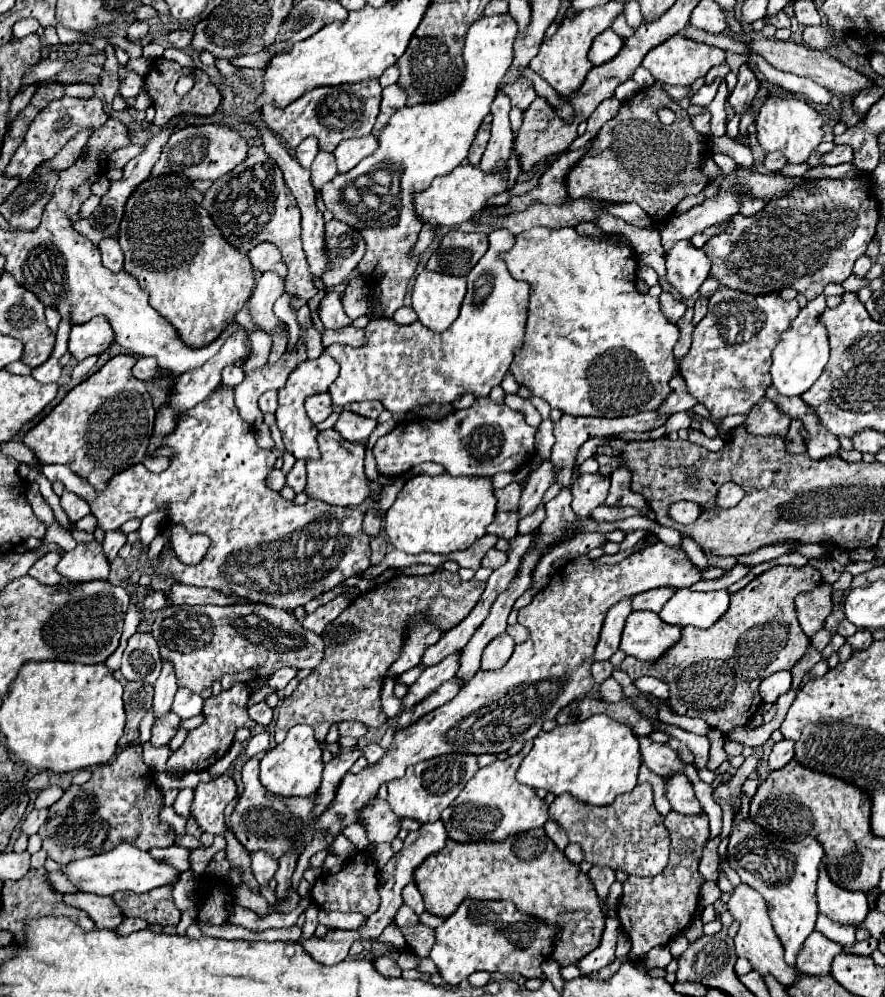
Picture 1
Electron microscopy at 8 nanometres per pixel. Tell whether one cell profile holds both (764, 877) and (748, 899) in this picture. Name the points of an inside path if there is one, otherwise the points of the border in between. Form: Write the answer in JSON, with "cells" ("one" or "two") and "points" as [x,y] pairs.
{"cells":"two","points":[[742,882],[758,891],[763,896],[763,899],[765,899],[770,922],[772,922],[773,929],[783,946],[785,961],[791,967]]}

